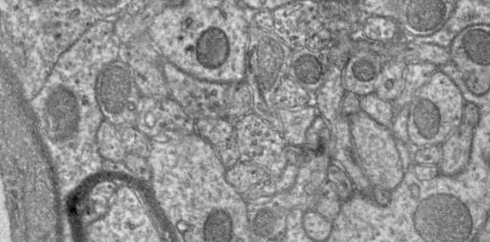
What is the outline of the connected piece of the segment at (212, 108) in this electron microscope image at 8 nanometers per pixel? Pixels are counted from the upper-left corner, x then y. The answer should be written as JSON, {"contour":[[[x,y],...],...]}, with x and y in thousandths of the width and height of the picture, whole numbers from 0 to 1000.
{"contour":[[[337,248],[331,252],[329,289],[341,343],[345,401],[365,426],[394,492],[463,488],[459,380],[465,347],[406,331]]]}

